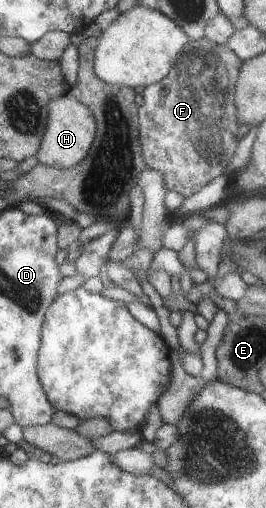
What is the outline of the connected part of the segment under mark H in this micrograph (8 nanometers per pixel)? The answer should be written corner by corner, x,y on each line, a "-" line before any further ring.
70,91
51,99
46,104
46,125
42,132
39,148
34,154
39,164
66,169
81,162
91,148
94,139
94,118
91,111
72,98

